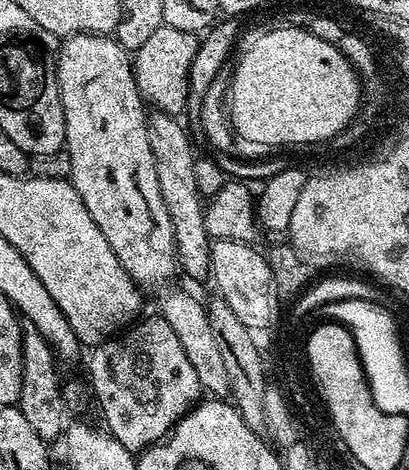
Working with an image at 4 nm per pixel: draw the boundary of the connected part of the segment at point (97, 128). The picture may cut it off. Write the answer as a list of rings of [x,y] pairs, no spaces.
[[[69,35],[58,54],[54,66],[64,110],[64,147],[70,157],[71,183],[126,273],[141,288],[160,287],[178,275],[174,225],[166,201],[162,201],[154,153],[150,153],[149,120],[146,111],[144,115],[146,104],[136,84],[133,60],[121,43],[107,35]]]

